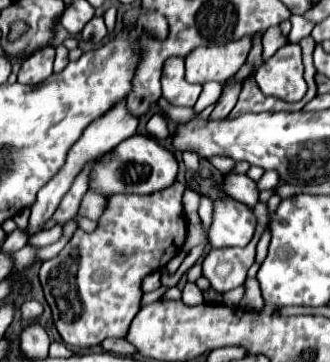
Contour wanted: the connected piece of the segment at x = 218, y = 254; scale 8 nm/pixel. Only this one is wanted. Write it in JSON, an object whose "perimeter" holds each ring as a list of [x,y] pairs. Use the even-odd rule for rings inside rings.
{"perimeter":[[[250,241],[246,247],[234,249],[212,249],[204,257],[204,277],[210,281],[214,291],[230,291],[244,285],[246,273],[256,257],[256,243]]]}

